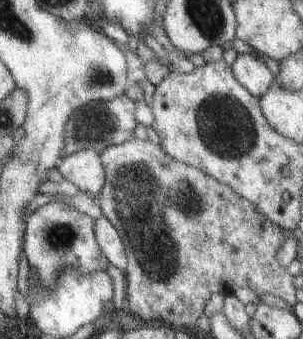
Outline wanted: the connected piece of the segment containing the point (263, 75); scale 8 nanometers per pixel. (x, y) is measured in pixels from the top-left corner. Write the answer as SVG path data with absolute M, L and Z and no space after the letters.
M256 52L238 55L232 68L241 85L257 97L262 98L275 80L263 58Z

